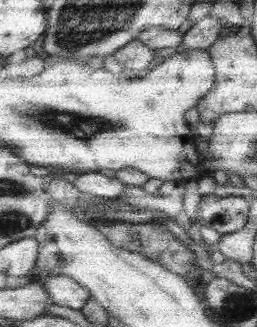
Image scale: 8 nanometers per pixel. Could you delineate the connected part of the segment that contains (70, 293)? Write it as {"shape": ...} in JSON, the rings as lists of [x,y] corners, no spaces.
{"shape":[[[48,275],[39,279],[46,286],[56,304],[82,310],[93,295],[75,279],[65,275]]]}

